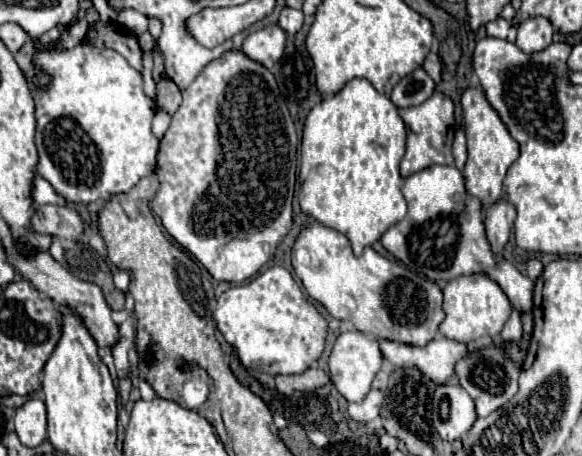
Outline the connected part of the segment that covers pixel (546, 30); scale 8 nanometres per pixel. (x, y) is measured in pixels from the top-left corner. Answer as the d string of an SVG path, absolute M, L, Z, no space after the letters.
M534 16L522 20L526 24L518 24L518 38L516 46L524 52L536 52L540 48L546 48L552 42L554 26L544 16Z

